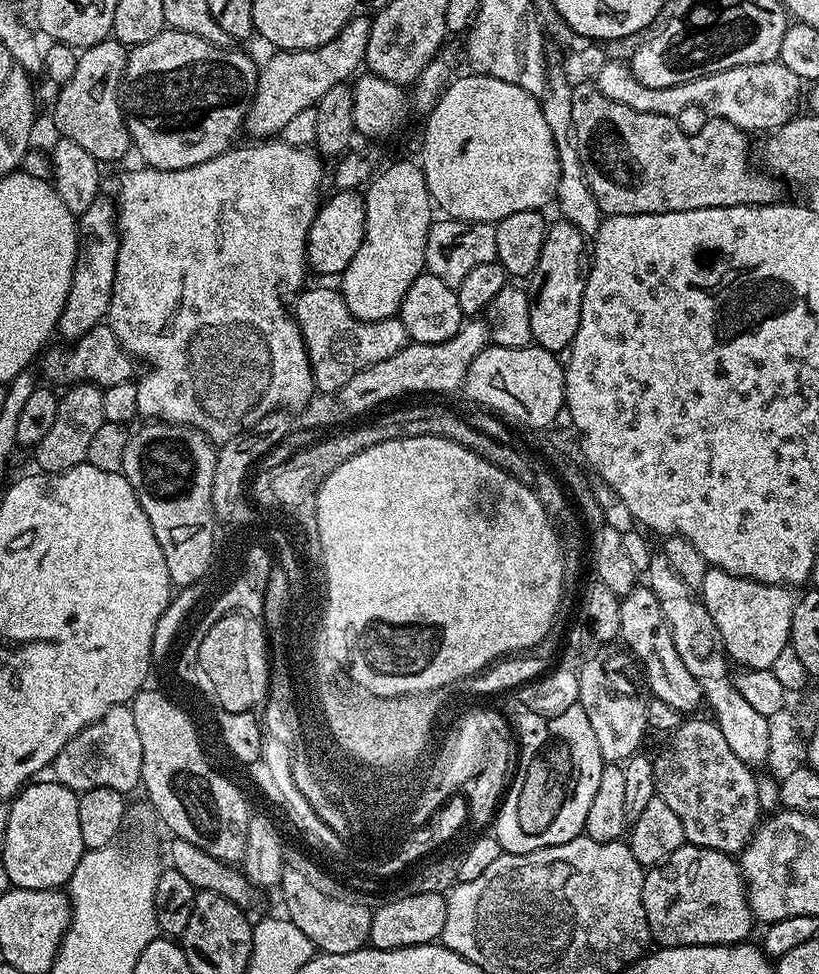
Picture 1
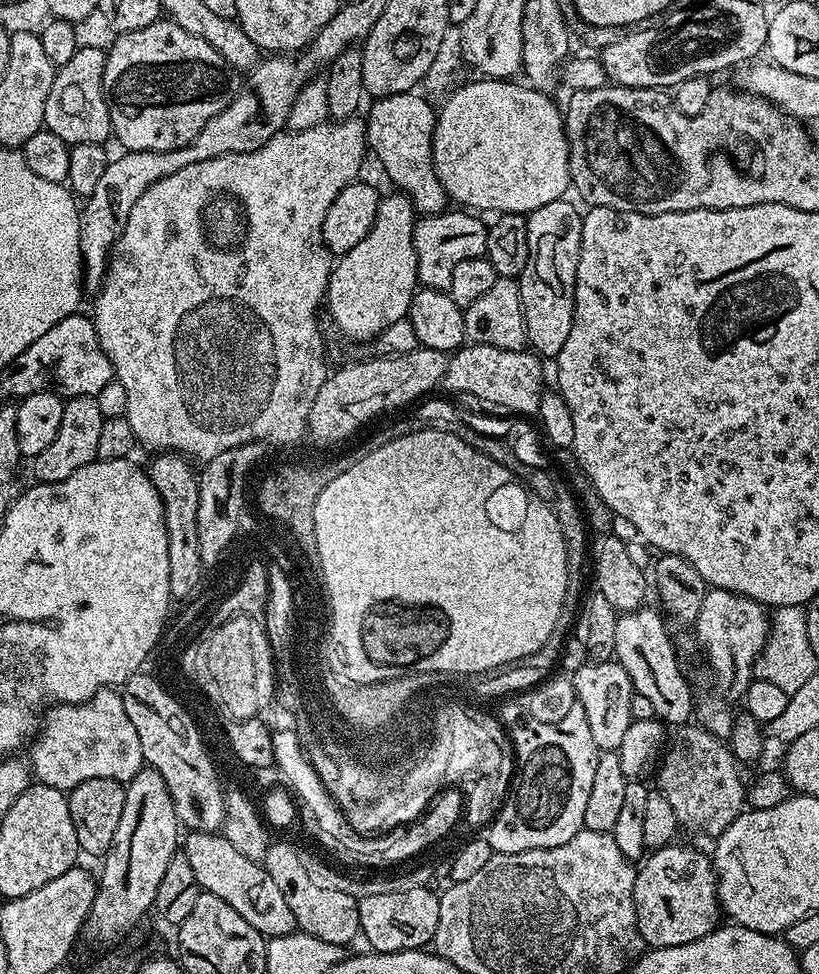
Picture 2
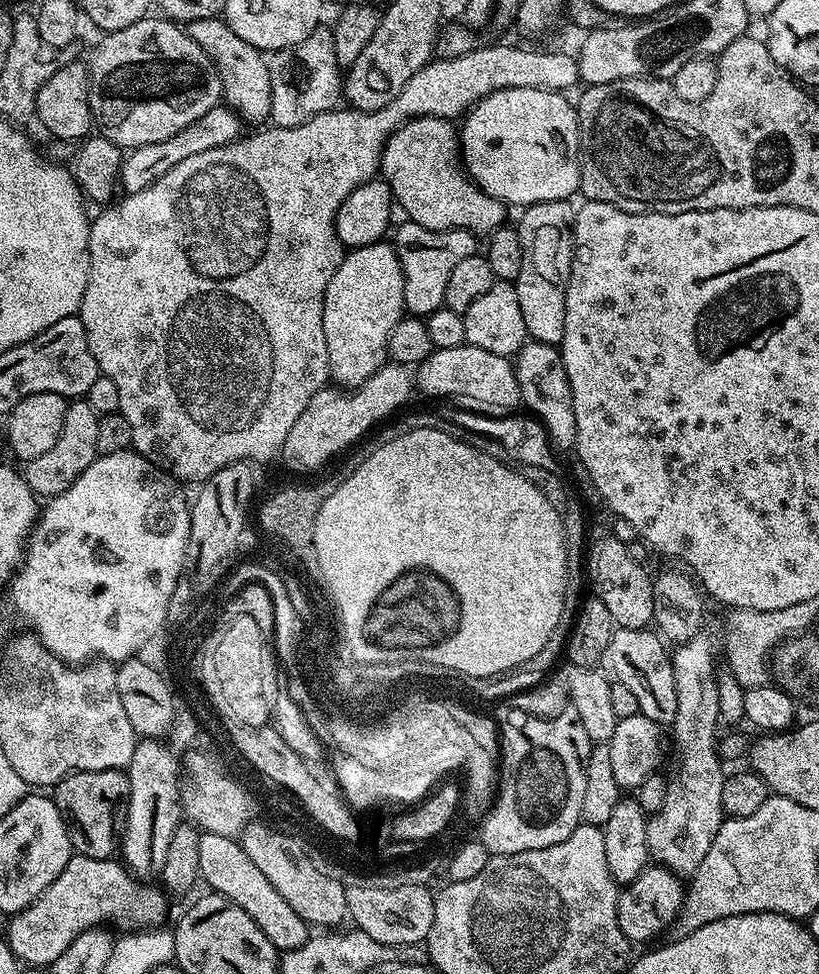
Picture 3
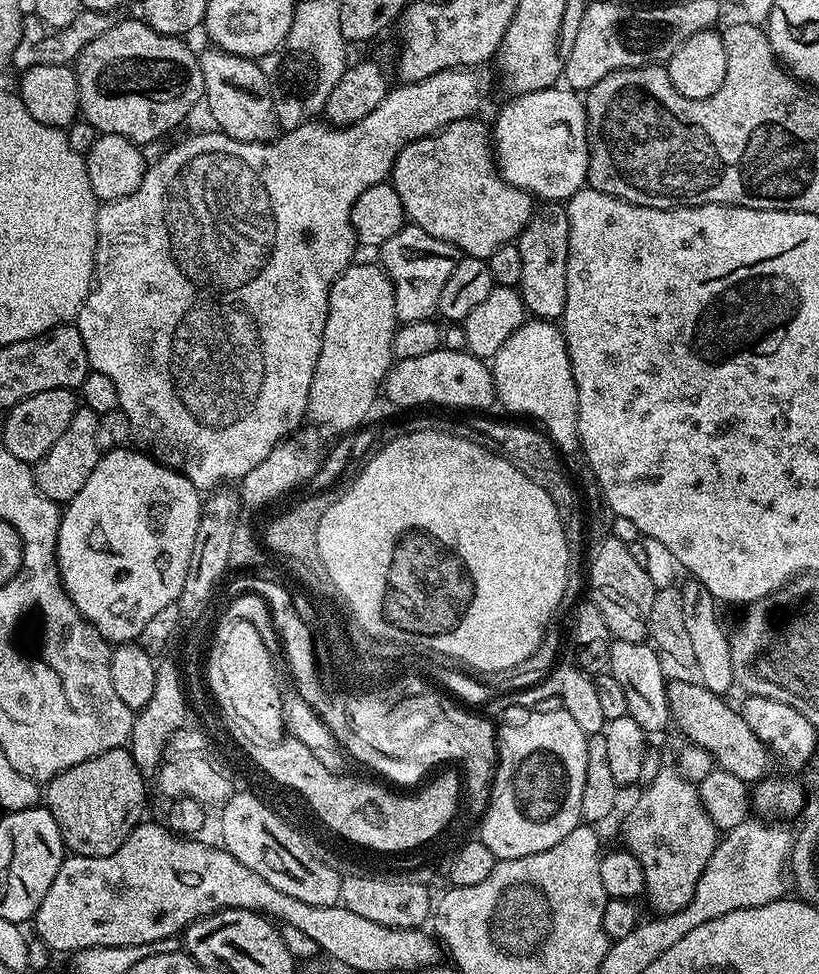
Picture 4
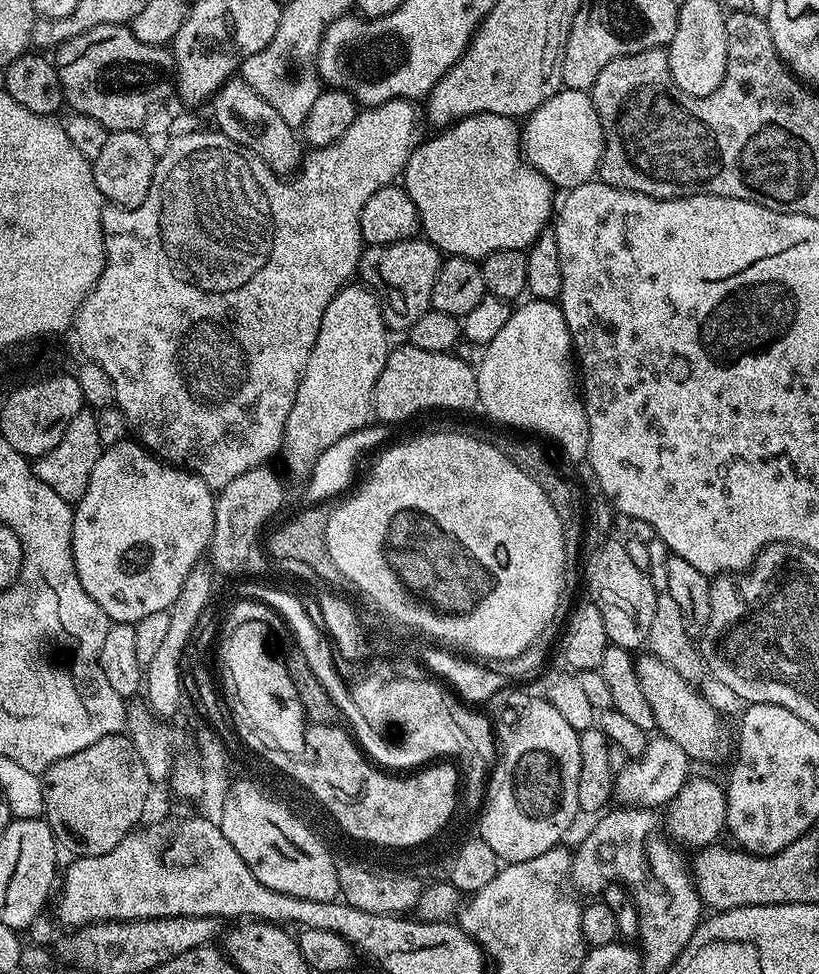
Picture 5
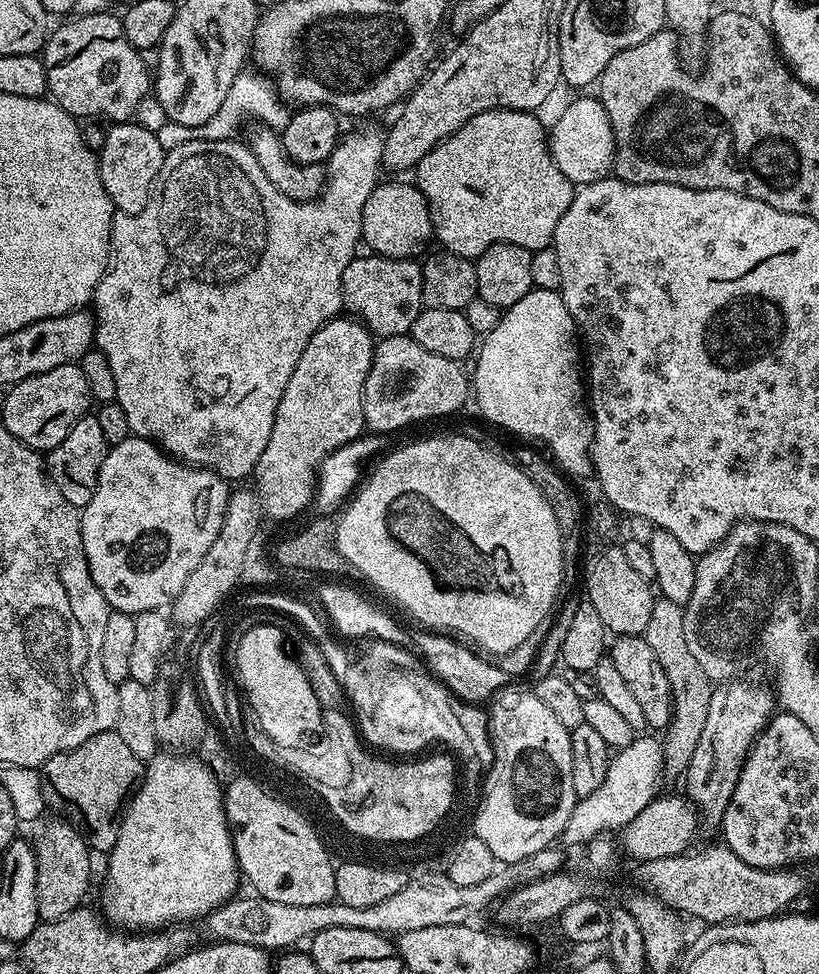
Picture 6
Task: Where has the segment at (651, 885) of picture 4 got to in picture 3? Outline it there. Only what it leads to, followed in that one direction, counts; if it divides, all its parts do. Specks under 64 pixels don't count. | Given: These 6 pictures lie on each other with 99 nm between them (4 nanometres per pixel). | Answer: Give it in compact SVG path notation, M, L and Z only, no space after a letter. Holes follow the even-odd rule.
M701 634L690 638L685 644L679 645L671 653L672 669L674 670L674 686L678 690L678 714L674 714L674 722L670 726L672 744L676 747L676 773L671 773L666 790L666 802L656 812L648 817L648 850L651 859L657 865L664 865L681 878L691 877L692 873L702 866L702 858L710 851L714 842L714 834L723 826L724 815L724 781L726 772L720 769L718 759L718 737L716 727L721 727L720 710L718 706L718 667L716 668L716 652L712 644Z

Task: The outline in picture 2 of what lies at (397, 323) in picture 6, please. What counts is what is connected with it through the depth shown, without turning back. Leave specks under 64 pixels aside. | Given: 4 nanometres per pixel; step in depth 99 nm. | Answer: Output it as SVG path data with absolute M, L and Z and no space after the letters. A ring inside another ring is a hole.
M445 210L424 214L414 226L414 250L416 251L416 279L425 288L439 292L447 290L454 266L466 258L478 258L486 253L488 224L479 215L468 210Z

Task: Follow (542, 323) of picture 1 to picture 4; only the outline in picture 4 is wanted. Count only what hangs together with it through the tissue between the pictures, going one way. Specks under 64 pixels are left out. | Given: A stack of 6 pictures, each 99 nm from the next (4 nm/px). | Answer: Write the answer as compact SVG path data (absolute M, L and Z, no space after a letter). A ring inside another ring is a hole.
M544 202L533 211L518 237L522 278L518 285L524 307L537 320L559 321L566 310L566 262L570 246L568 210L560 202Z

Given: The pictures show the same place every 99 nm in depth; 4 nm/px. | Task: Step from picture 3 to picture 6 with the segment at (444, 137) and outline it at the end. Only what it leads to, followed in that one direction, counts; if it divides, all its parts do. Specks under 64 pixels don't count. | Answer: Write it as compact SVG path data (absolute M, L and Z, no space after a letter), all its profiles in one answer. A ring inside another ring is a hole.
M509 108L474 114L470 122L447 136L416 163L414 183L426 198L432 230L439 247L459 256L475 258L491 244L513 244L536 252L552 243L552 235L574 195L574 185L558 170L548 149L549 133L540 125L539 115Z

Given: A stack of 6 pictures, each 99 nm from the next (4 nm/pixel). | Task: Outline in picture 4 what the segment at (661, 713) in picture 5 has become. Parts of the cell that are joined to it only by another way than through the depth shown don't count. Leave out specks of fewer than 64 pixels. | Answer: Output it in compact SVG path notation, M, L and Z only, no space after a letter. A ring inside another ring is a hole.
M672 680L668 685L668 711L673 725L680 727L689 745L704 747L715 760L715 767L746 782L759 782L769 775L770 753L754 734L751 723L728 705L723 696L715 696L699 682Z

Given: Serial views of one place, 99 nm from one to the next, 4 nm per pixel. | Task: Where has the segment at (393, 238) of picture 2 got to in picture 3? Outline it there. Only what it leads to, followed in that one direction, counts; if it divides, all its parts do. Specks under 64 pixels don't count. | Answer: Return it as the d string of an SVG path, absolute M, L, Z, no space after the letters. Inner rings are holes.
M391 243L351 249L326 286L322 330L326 334L331 379L345 390L364 384L389 359L388 333L406 315L404 275Z

